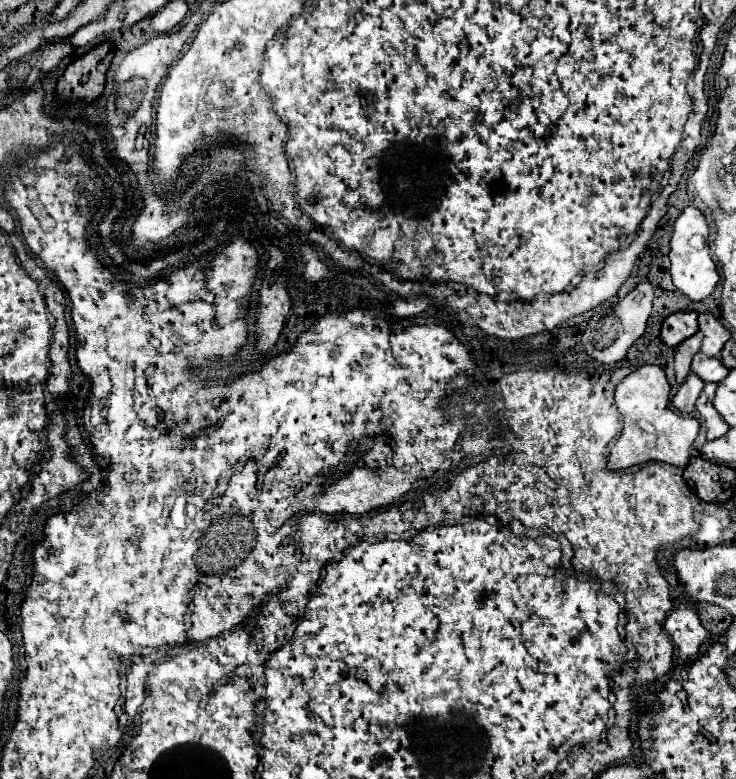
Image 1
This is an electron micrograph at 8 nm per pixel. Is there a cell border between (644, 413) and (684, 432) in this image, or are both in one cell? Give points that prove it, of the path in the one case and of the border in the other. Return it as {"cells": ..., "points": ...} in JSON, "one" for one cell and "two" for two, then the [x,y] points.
{"cells":"one","points":[[665,425]]}

